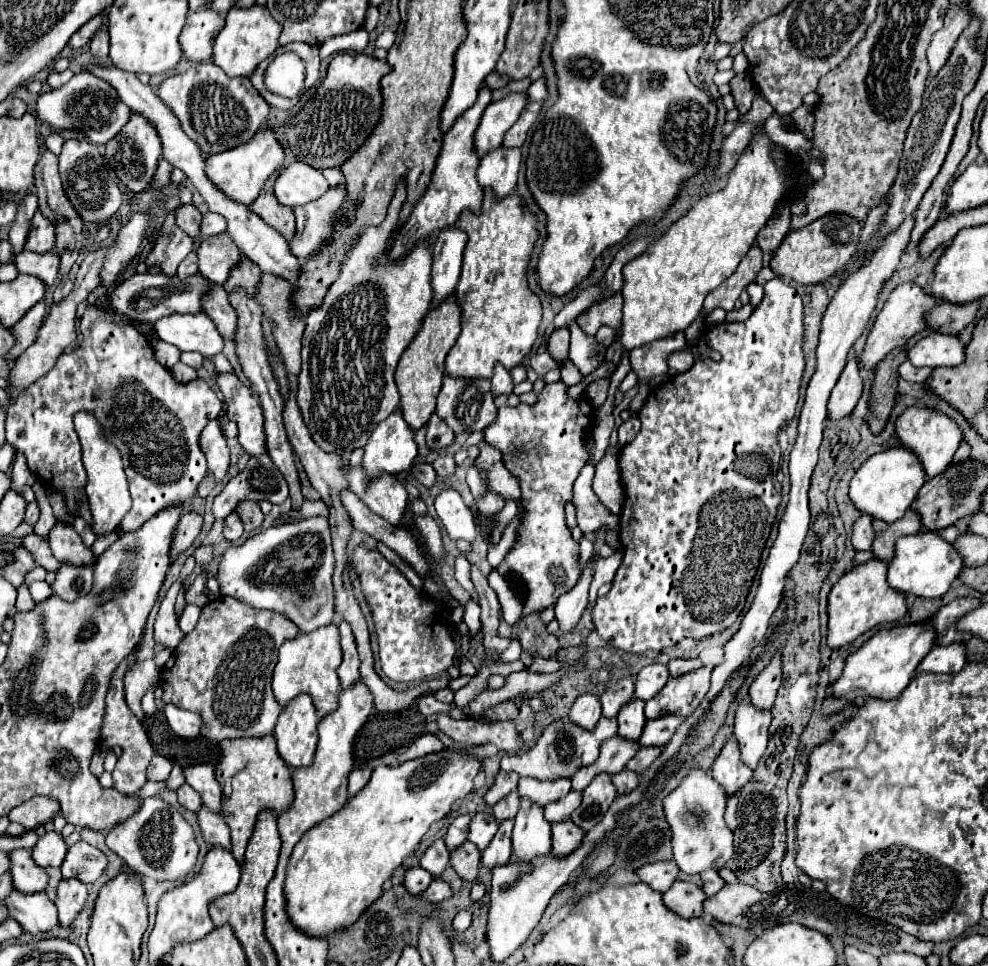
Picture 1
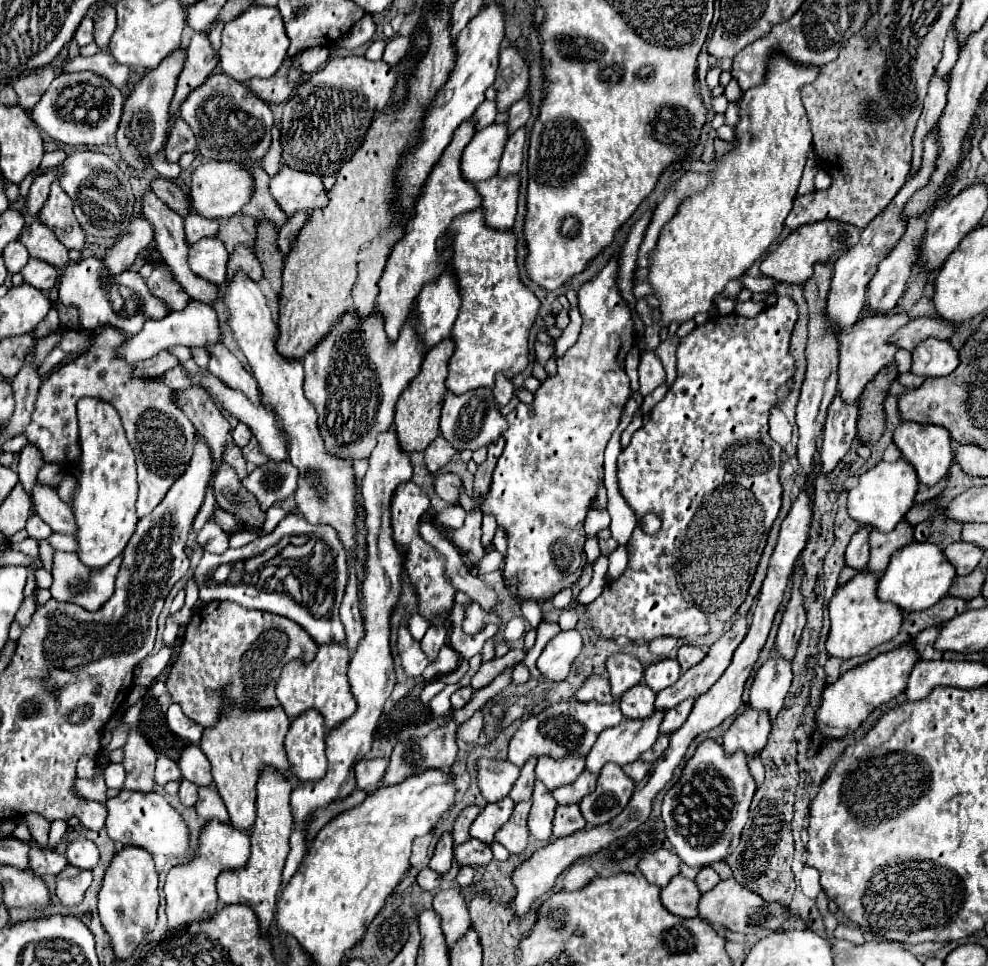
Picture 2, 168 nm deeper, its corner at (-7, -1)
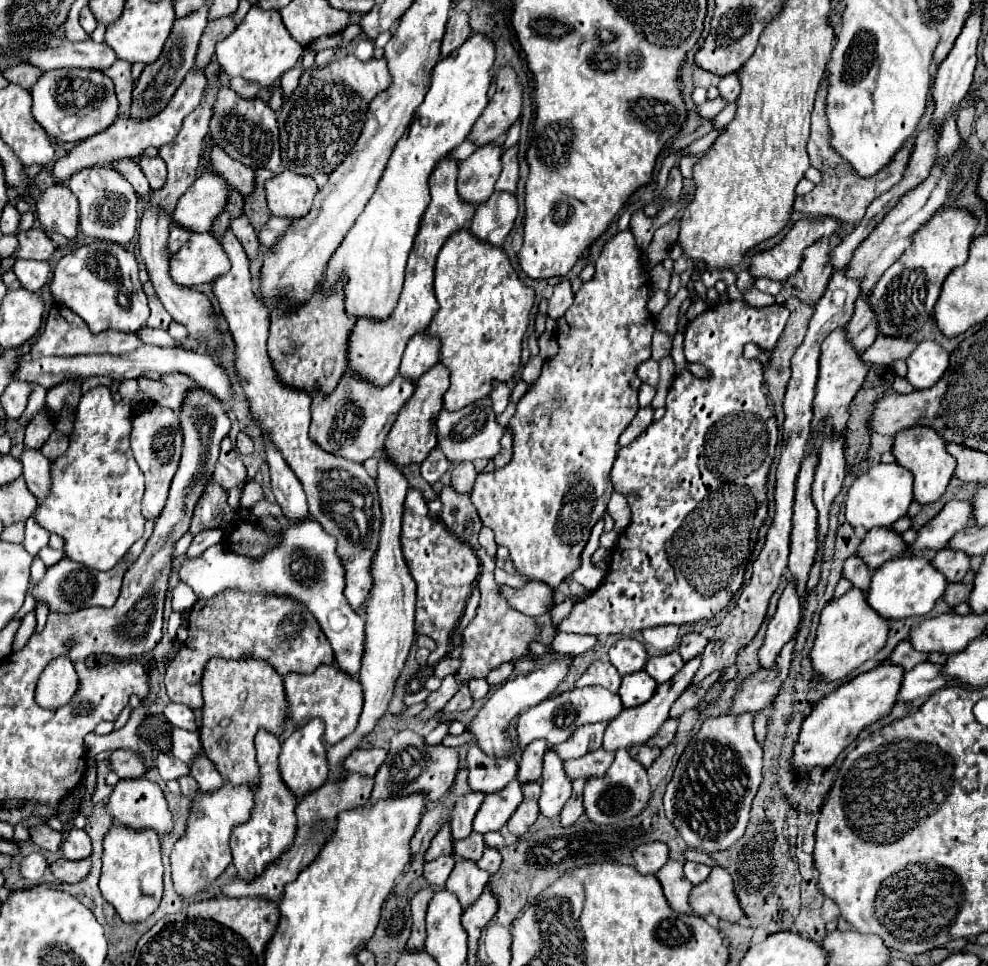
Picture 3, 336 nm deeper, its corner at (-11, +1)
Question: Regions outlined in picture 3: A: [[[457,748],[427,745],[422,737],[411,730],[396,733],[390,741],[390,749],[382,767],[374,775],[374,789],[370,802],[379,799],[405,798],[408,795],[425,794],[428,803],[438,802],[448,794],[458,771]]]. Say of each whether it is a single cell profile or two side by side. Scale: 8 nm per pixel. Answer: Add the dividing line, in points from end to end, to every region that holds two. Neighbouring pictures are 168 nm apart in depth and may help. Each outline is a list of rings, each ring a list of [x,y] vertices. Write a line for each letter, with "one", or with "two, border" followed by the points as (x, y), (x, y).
A: one

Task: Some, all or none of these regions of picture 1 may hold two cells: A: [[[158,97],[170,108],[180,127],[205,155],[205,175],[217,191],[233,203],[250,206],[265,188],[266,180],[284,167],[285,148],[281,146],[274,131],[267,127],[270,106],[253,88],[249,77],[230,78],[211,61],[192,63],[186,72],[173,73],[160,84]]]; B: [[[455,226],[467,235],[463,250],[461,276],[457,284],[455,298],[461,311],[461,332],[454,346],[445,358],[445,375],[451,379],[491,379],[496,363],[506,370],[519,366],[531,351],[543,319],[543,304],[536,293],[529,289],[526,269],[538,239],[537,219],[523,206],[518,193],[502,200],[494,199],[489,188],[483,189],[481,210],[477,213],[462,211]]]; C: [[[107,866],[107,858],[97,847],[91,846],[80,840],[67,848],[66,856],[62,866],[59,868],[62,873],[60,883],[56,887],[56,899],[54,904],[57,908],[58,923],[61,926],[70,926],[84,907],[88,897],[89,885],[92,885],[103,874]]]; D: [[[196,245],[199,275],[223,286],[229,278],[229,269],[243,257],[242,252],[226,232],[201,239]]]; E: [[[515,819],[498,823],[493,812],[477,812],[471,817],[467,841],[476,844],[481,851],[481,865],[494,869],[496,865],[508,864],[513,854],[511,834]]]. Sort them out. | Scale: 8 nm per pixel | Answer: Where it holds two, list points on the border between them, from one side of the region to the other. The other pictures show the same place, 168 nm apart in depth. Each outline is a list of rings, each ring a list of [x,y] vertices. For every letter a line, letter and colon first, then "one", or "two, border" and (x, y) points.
A: two, border (266, 127), (260, 129), (246, 143), (205, 157)
B: one
C: two, border (62, 877), (77, 878), (88, 885)
D: one
E: two, border (499, 823), (492, 837), (483, 851)

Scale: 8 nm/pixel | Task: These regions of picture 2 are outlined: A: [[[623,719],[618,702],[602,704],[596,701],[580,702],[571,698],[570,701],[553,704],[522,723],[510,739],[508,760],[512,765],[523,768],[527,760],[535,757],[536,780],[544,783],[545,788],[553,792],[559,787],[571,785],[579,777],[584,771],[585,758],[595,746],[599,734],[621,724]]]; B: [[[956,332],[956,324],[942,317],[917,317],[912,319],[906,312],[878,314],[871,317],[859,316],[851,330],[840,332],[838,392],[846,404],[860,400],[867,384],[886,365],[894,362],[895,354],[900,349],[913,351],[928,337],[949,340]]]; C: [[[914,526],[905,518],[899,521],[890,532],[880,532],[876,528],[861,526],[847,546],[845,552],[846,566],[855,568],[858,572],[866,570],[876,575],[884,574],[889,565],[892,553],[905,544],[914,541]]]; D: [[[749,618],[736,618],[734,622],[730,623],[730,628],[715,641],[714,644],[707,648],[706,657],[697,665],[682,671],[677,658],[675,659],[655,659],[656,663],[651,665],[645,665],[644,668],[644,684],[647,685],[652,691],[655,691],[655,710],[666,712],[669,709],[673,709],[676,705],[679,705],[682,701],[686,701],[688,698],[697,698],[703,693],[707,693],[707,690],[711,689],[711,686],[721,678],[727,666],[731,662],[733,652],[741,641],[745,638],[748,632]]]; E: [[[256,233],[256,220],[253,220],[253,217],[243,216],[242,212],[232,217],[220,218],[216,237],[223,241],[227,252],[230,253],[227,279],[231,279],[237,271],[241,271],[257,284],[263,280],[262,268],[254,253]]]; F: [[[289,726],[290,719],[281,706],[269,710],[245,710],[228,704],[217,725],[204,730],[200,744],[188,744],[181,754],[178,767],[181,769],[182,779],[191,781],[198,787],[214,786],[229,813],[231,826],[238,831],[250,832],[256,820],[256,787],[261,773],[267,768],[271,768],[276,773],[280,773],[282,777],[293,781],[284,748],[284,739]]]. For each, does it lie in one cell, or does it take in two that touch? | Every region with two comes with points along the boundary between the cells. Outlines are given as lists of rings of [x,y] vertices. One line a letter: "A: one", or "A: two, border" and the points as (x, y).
A: two, border (536, 758), (543, 755), (550, 756), (554, 760), (572, 755), (584, 758)
B: two, border (912, 320), (909, 320), (891, 338), (898, 347)
C: two, border (870, 528), (868, 533), (869, 558), (866, 564), (868, 569)
D: two, border (682, 671), (673, 684), (663, 688), (656, 694)
E: two, border (253, 251), (240, 243), (230, 254)
F: two, border (200, 745), (202, 752), (210, 763), (214, 785)

